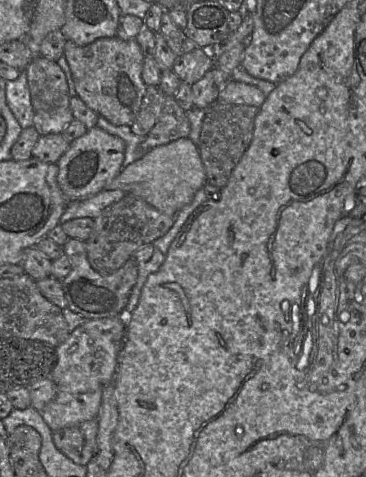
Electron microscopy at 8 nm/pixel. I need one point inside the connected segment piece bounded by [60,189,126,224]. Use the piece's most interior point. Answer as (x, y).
(92, 206)

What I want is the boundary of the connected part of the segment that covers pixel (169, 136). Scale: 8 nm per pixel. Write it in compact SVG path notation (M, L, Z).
M165 96L161 113L141 142L141 153L145 154L151 149L167 144L179 138L188 137L190 132L189 119L173 96Z

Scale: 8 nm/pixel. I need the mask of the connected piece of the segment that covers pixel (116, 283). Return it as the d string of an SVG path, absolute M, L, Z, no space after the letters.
M69 238L62 246L71 263L70 272L61 280L67 304L72 311L85 319L97 319L120 315L127 305L131 290L136 283L138 265L129 259L123 266L110 274L102 274L90 265L85 241Z

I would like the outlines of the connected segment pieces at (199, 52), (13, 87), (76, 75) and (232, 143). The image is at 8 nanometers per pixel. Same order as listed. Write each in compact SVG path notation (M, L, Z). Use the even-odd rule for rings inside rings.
M195 47L177 57L171 70L183 83L193 84L215 66L215 58L210 53L202 47Z
M22 72L14 81L7 81L6 101L22 129L26 129L33 125L35 110L31 103L30 91L25 72Z
M114 36L86 46L66 40L64 57L72 73L76 95L90 109L114 125L130 125L134 121L147 88L141 77L145 57L136 39L122 40Z
M218 102L206 109L196 146L209 184L218 188L227 184L233 169L251 143L258 111L257 106Z

